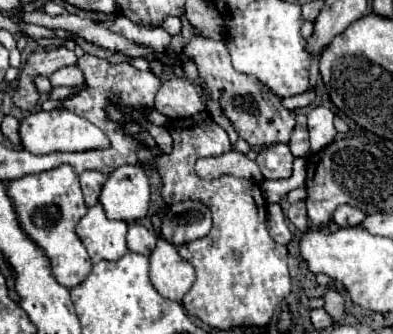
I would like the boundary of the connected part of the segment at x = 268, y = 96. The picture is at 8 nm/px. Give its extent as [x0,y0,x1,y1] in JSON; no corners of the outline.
[181,34,295,146]

